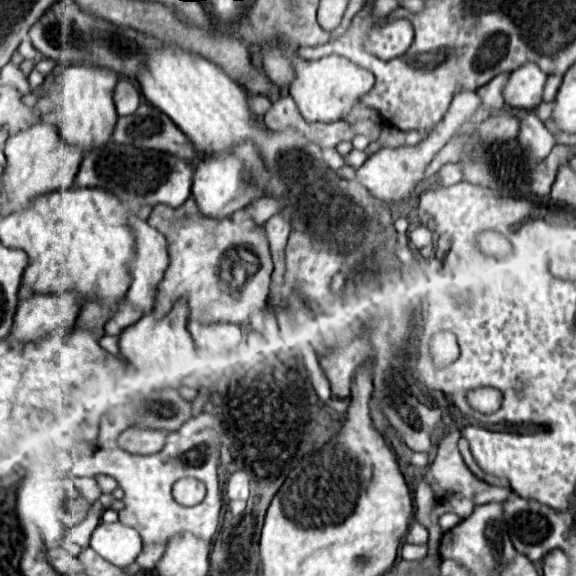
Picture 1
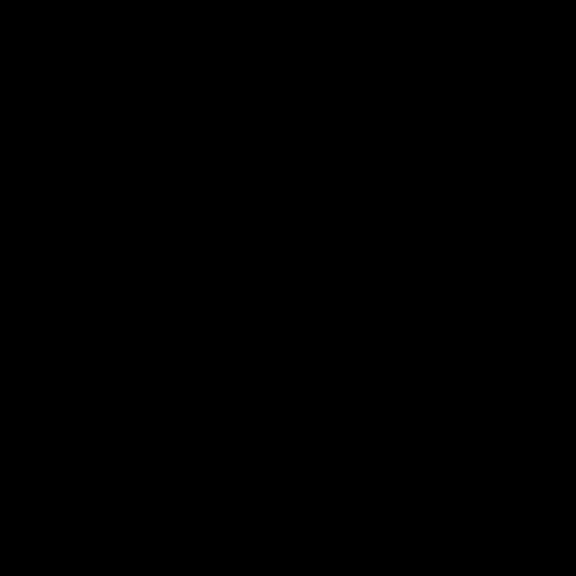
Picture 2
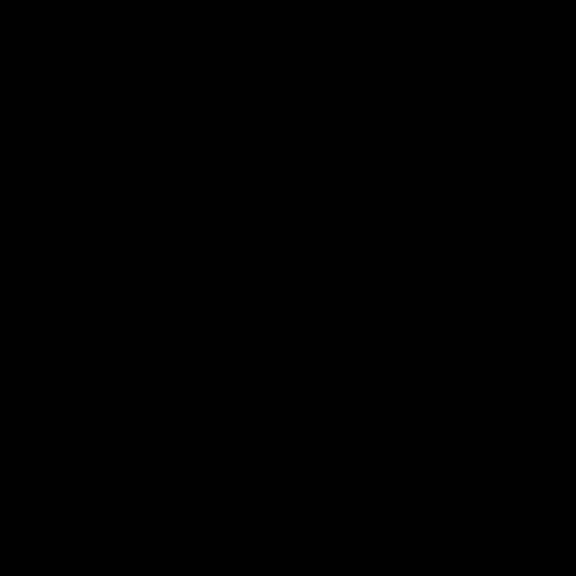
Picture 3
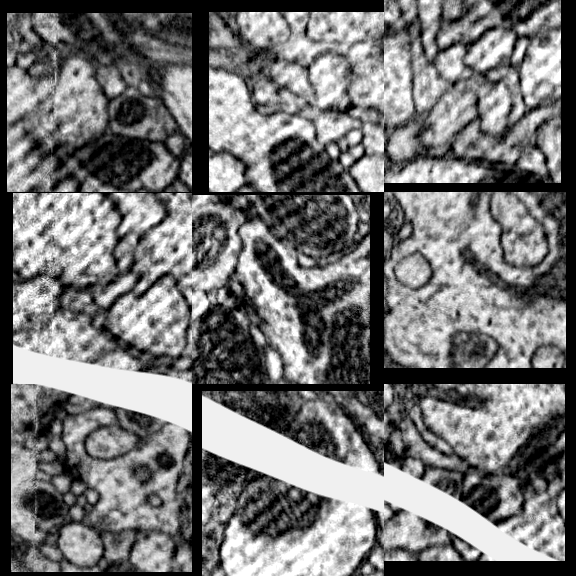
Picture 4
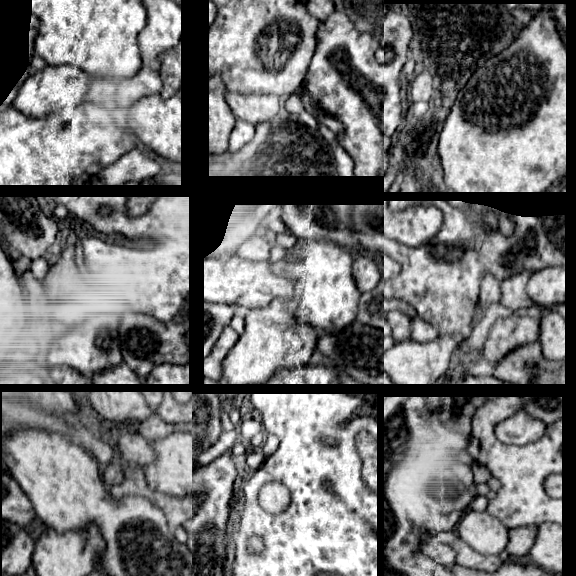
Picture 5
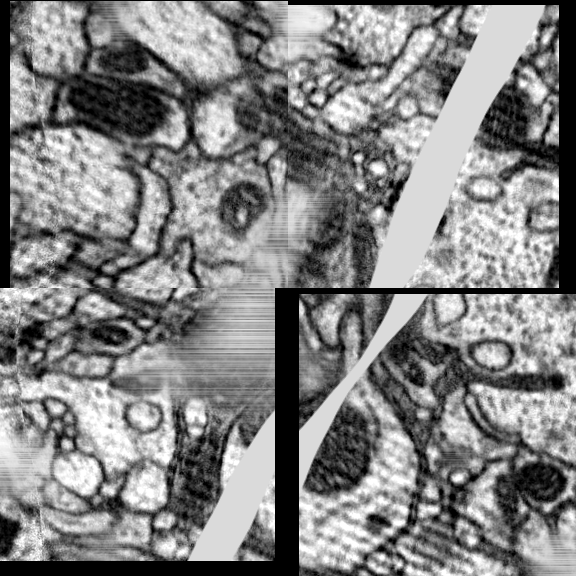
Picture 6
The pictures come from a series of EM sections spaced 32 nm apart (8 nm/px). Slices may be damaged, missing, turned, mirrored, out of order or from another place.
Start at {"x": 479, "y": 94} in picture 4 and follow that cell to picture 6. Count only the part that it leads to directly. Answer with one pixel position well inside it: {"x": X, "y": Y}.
{"x": 530, "y": 83}

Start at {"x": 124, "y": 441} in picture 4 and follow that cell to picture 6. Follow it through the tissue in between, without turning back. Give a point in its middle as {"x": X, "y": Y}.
{"x": 79, "y": 365}

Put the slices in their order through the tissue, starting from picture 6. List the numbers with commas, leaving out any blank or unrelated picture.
6, 1, 5, 4

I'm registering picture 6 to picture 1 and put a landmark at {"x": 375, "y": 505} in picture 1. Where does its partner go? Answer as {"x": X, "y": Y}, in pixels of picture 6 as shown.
{"x": 385, "y": 463}

